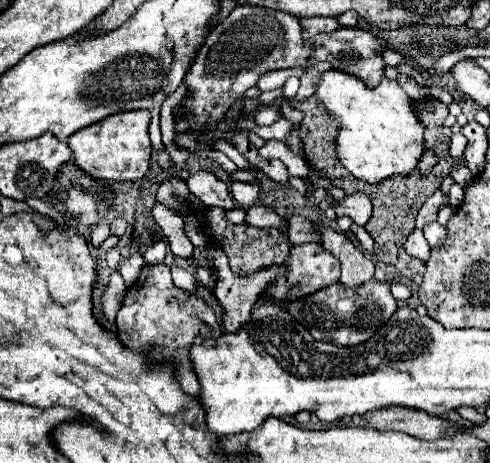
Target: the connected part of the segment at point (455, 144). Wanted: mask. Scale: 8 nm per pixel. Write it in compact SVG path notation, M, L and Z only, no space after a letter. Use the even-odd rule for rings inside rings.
M452 133L450 136L451 143L449 148L449 154L453 158L460 158L467 145L466 138L461 133Z

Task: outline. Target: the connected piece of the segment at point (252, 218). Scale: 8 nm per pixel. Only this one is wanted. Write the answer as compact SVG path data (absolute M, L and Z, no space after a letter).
M255 204L247 210L245 224L267 226L267 228L285 228L287 226L287 222L281 216L277 216L269 206L261 206L261 204Z

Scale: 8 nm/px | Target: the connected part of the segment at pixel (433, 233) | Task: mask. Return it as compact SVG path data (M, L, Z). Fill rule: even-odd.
M429 222L429 224L425 224L423 232L425 232L425 238L427 238L427 242L429 242L431 246L441 246L443 240L445 240L445 234L447 234L445 226L441 226L439 222Z

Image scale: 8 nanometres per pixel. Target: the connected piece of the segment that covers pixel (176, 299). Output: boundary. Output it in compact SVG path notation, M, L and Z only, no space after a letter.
M167 264L143 266L137 282L129 288L115 322L117 336L125 346L147 352L157 362L175 362L175 374L179 376L183 390L191 396L199 394L199 380L195 376L195 370L191 370L191 358L185 354L185 348L191 348L195 336L219 338L223 332L213 308L205 304L205 300L173 284L171 268Z

